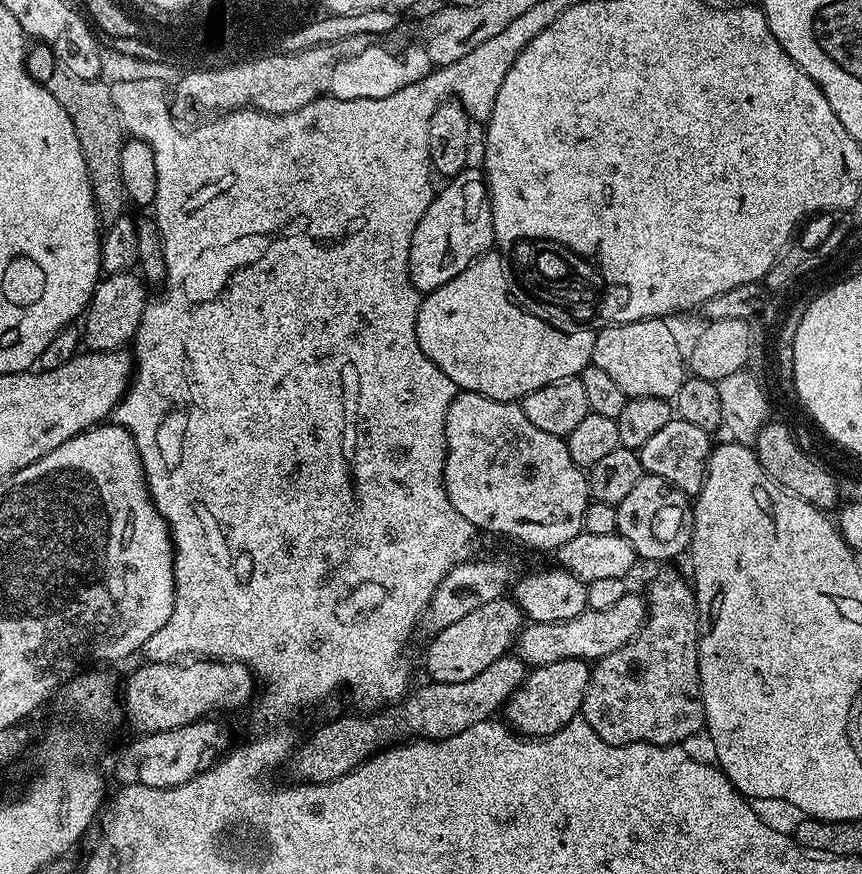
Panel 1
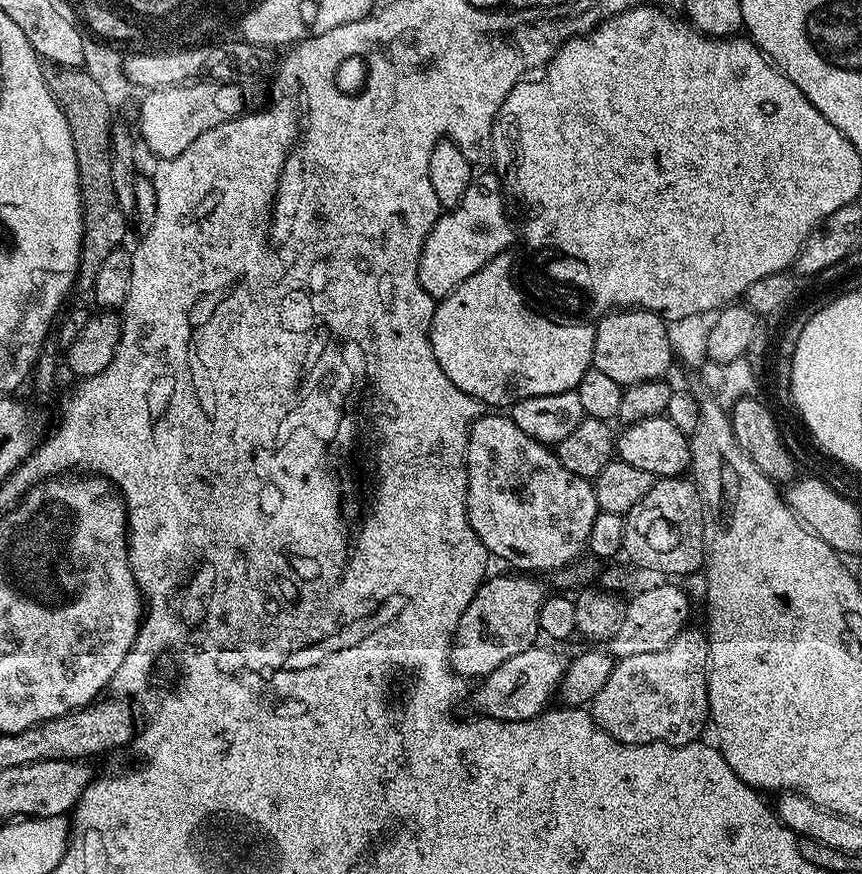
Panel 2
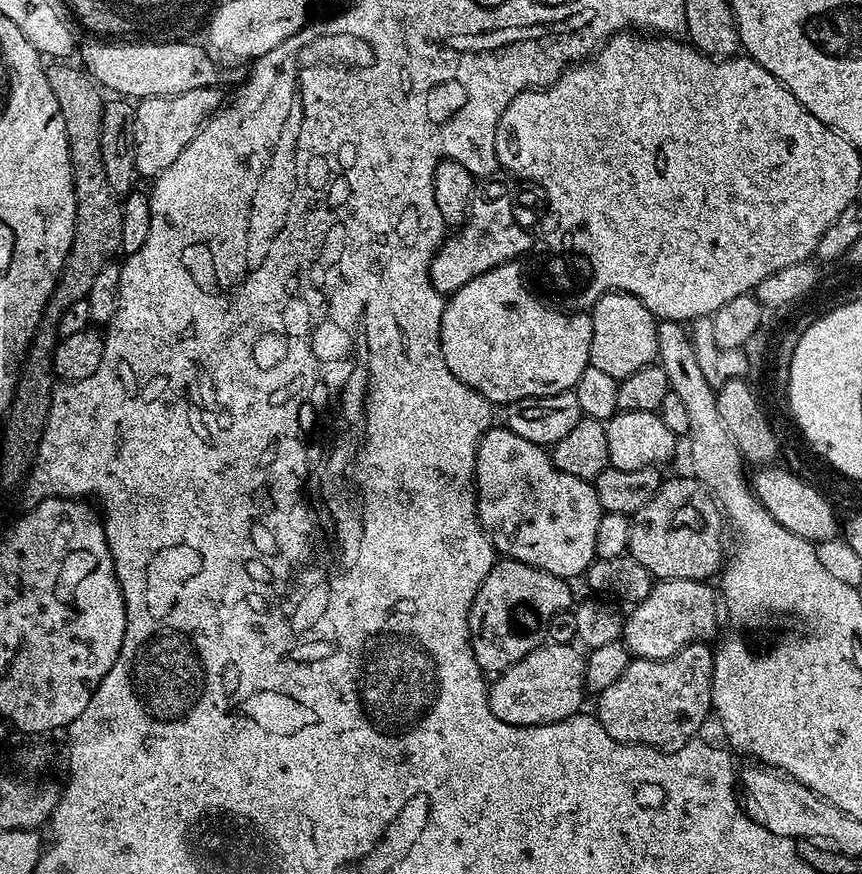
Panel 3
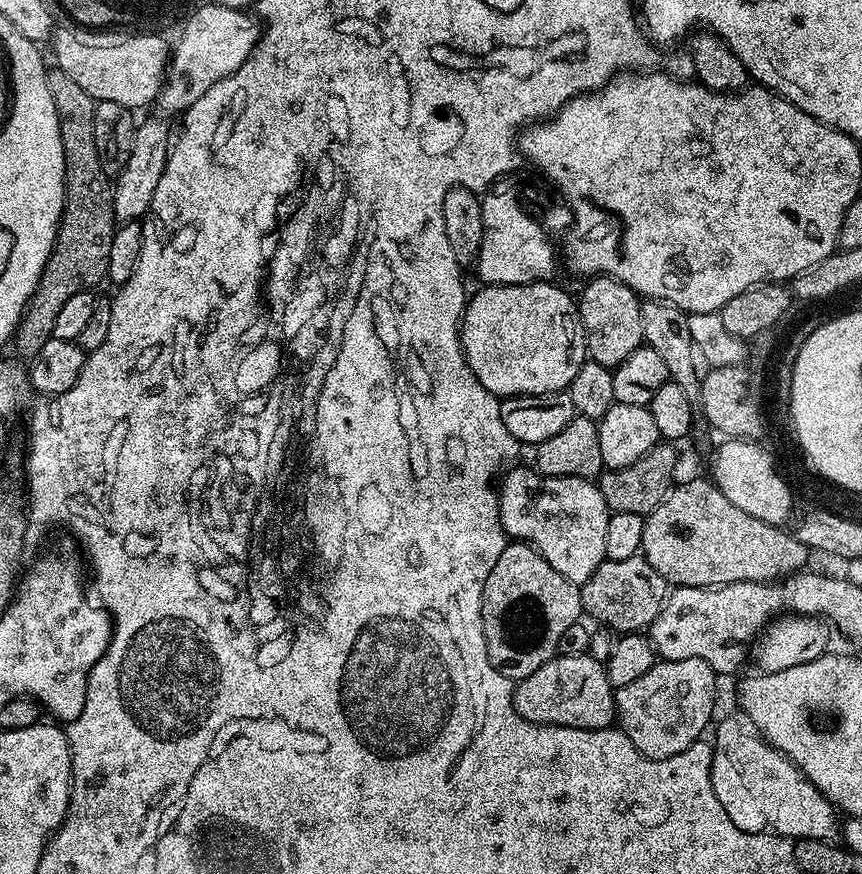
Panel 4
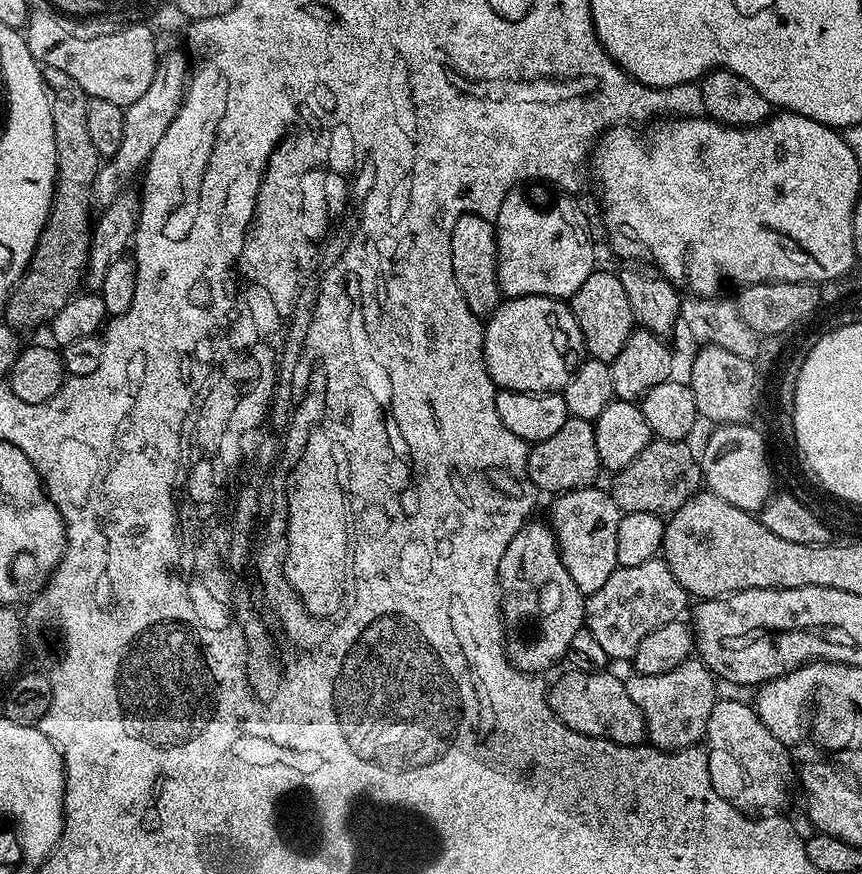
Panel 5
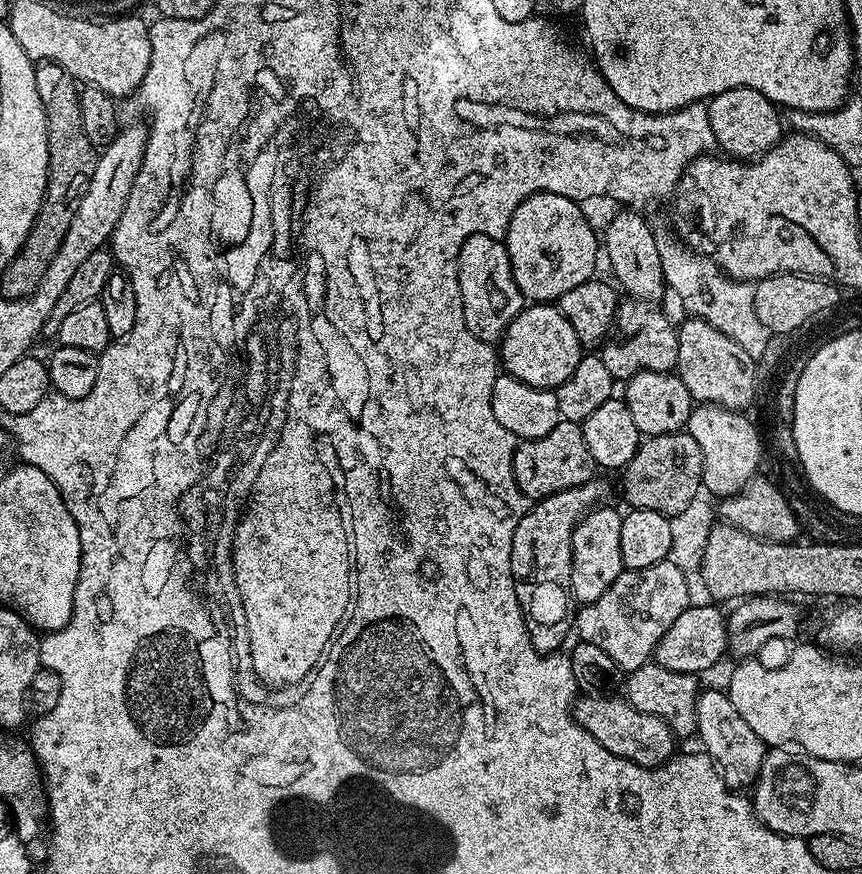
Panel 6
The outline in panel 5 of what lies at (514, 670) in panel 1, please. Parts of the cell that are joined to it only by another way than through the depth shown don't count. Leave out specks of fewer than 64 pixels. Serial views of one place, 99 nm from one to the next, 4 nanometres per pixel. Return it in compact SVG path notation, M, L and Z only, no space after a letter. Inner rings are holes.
M571 670L556 685L551 685L548 705L567 728L579 736L597 736L615 744L640 746L645 743L646 729L642 710L634 706L621 677L611 676L611 671L586 672Z

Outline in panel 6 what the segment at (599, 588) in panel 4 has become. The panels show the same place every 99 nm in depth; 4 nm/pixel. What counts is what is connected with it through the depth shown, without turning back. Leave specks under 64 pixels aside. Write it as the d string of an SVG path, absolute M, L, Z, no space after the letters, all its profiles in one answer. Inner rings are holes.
M668 559L653 566L625 569L594 603L581 605L574 616L580 640L609 654L621 671L629 672L649 663L662 635L689 607L684 574Z

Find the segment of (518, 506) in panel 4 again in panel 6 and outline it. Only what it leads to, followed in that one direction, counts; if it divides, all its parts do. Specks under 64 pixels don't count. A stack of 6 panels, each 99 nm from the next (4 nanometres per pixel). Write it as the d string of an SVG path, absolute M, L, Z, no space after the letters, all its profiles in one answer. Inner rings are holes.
M597 506L579 522L572 535L572 598L577 605L594 603L625 570L618 542L622 535L623 515L608 506Z

